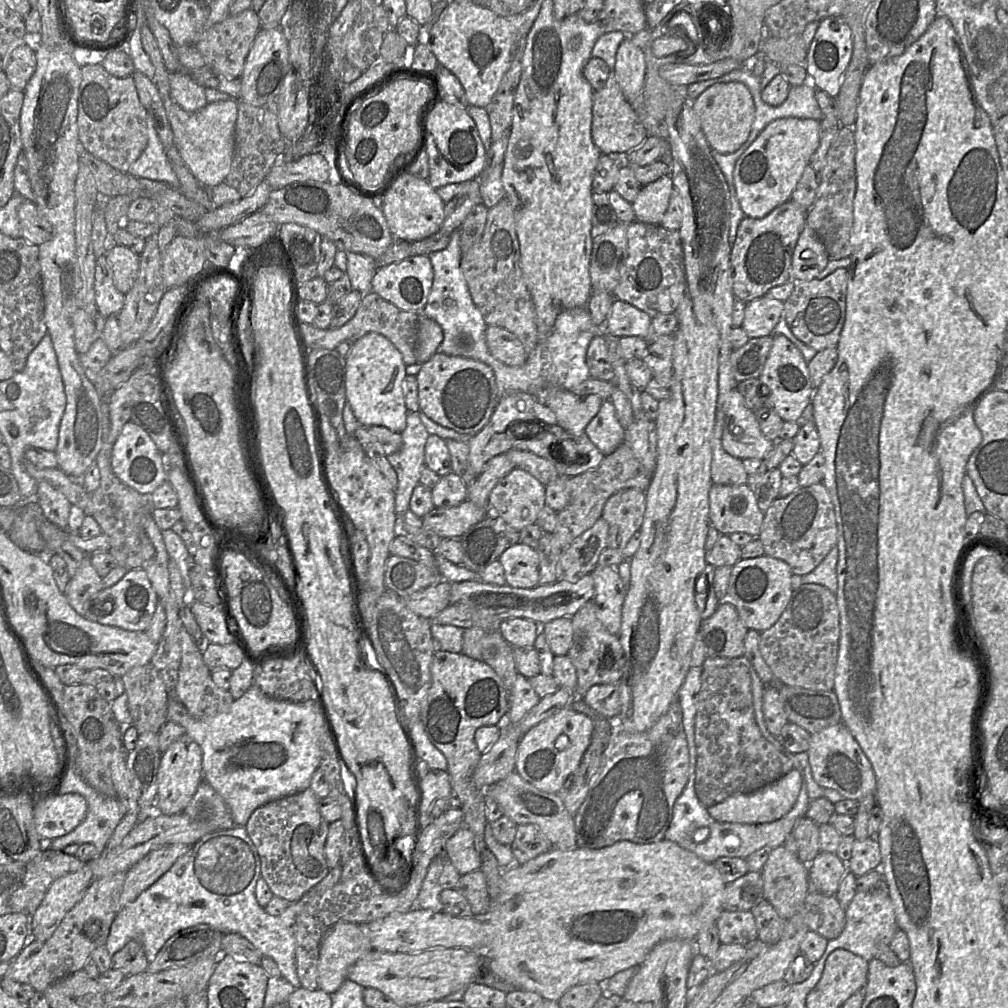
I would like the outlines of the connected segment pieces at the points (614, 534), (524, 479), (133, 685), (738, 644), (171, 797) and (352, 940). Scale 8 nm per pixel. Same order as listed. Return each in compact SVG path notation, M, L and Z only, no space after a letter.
M637 488L618 491L606 501L602 518L608 523L607 546L623 549L640 530L646 510L646 493Z
M517 467L500 479L489 495L489 514L501 517L518 531L536 523L544 506L545 486Z
M149 662L143 666L130 669L122 677L128 697L128 708L132 717L132 725L141 734L146 731L158 733L167 722L168 691L157 669Z
M722 601L715 613L702 621L698 637L705 644L707 657L735 658L744 655L748 630L735 606Z
M187 734L170 744L162 753L158 768L158 790L155 804L164 815L175 815L183 812L191 801L202 779L202 750L199 744Z
M338 922L328 929L320 943L317 987L331 994L346 980L349 968L372 951L360 924Z

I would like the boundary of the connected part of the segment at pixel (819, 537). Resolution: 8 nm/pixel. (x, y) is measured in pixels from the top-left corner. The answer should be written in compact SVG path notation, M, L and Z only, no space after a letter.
M821 483L798 487L786 497L778 497L765 512L758 538L765 555L786 562L793 574L806 575L814 570L837 545L838 528L831 497Z

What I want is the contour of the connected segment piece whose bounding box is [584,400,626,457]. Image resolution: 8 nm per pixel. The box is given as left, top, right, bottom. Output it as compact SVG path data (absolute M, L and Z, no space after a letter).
M604 400L599 412L586 426L584 433L606 457L624 442L626 430L618 421L613 403Z

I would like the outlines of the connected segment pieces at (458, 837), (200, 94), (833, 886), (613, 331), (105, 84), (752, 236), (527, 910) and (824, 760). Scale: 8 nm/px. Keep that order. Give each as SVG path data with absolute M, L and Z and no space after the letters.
M461 827L446 841L444 855L460 875L479 870L481 867L474 835L467 827Z
M186 71L170 72L172 98L187 112L196 112L208 104L205 88L197 84Z
M820 852L809 864L810 889L835 896L847 871L846 864L835 853Z
M615 298L604 329L616 338L633 336L645 339L651 321L646 312Z
M87 64L81 67L82 80L78 94L78 135L84 149L98 159L121 172L128 172L148 143L146 128L147 110L140 102L134 80L131 76L117 78L109 74L101 64Z
M789 199L763 218L746 216L742 219L730 256L732 290L736 299L748 303L791 280L792 254L806 226L806 214L807 210Z
M666 839L650 844L622 840L601 849L576 847L572 850L560 850L552 848L524 864L513 864L504 868L501 893L494 900L490 898L490 907L486 914L473 915L479 921L486 922L487 949L483 950L486 953L480 955L480 963L483 967L489 967L495 975L512 984L516 989L533 991L541 995L543 999L559 1001L564 993L573 986L590 982L603 984L605 980L622 970L638 967L649 952L662 941L681 939L694 942L703 926L716 924L724 911L722 902L726 884L713 863L700 859L692 851Z
M843 723L812 734L807 755L813 779L821 787L834 789L845 799L858 802L868 795L875 795L877 781L872 765Z

